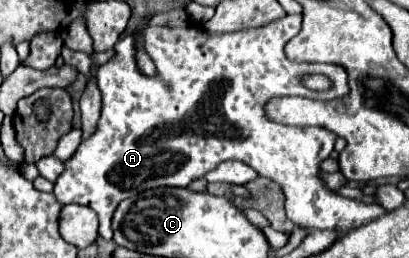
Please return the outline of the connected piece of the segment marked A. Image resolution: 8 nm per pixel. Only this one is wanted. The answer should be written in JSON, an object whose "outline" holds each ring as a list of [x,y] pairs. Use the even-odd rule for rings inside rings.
{"outline":[[[285,16],[281,18],[281,22],[271,22],[271,26],[263,26],[259,30],[241,30],[237,34],[205,34],[199,26],[189,26],[189,28],[143,28],[139,32],[141,40],[143,40],[143,50],[147,52],[147,56],[151,56],[151,60],[155,62],[157,66],[157,74],[155,76],[145,76],[139,68],[137,68],[137,40],[133,38],[133,34],[121,38],[115,46],[117,50],[117,58],[113,58],[113,62],[101,66],[101,70],[97,72],[97,86],[101,90],[101,96],[103,96],[103,108],[101,108],[101,118],[97,122],[97,130],[95,134],[91,134],[89,138],[85,138],[79,148],[75,150],[75,154],[65,160],[65,170],[61,172],[61,176],[57,178],[55,182],[55,198],[61,202],[61,204],[83,204],[83,206],[89,206],[91,210],[97,212],[99,216],[99,236],[103,236],[105,240],[111,240],[113,232],[111,232],[111,216],[113,216],[113,210],[117,208],[117,204],[125,198],[131,198],[131,196],[137,196],[141,194],[143,190],[149,190],[149,188],[159,188],[159,186],[171,186],[171,188],[187,188],[193,180],[199,180],[199,178],[205,178],[207,172],[215,170],[221,162],[225,160],[241,160],[245,164],[249,164],[259,176],[265,176],[273,182],[277,182],[285,194],[285,212],[287,212],[287,218],[307,230],[307,232],[313,232],[313,230],[335,230],[335,232],[347,232],[347,230],[355,230],[363,224],[369,224],[381,216],[387,214],[387,210],[379,204],[363,204],[359,200],[353,200],[353,198],[345,198],[341,194],[337,194],[335,190],[331,190],[323,180],[321,180],[321,162],[325,158],[329,158],[329,154],[333,152],[333,146],[335,146],[335,140],[337,136],[327,130],[327,128],[321,128],[321,126],[309,126],[309,128],[295,128],[295,126],[281,126],[281,124],[275,124],[275,122],[269,122],[263,114],[263,104],[269,100],[269,96],[307,96],[307,98],[313,98],[313,100],[323,100],[323,102],[329,102],[329,100],[337,100],[337,98],[343,98],[349,94],[349,84],[347,84],[347,72],[337,66],[337,64],[295,64],[291,60],[287,60],[285,56],[285,44],[301,30],[301,16]],[[301,74],[325,74],[333,80],[333,88],[327,90],[327,92],[313,92],[313,90],[307,90],[303,84],[301,84]]]}

